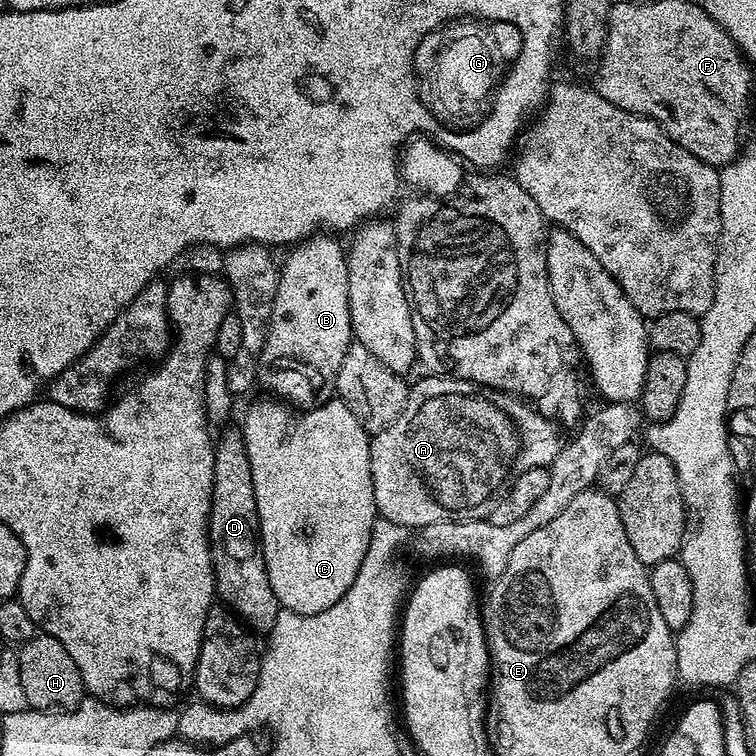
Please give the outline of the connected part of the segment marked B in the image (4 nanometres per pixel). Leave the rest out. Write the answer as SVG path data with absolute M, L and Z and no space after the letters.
M332 234L307 236L291 249L292 252L279 265L277 293L274 294L273 309L270 310L268 333L265 346L256 365L259 387L269 388L280 396L285 396L300 410L317 408L333 399L336 391L338 366L346 350L354 343L350 322L350 302L348 301L348 258L345 245L339 244Z

